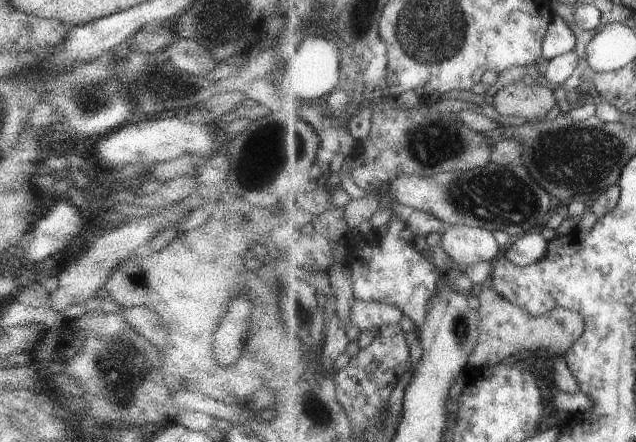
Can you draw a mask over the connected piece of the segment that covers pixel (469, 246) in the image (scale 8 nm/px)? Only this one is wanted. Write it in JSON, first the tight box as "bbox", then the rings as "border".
{"bbox":[439,225,504,267],"border":[[[451,225],[448,230],[442,232],[439,245],[451,257],[453,267],[462,263],[472,266],[487,261],[496,262],[504,254],[499,241],[497,241],[496,232],[475,226]]]}

